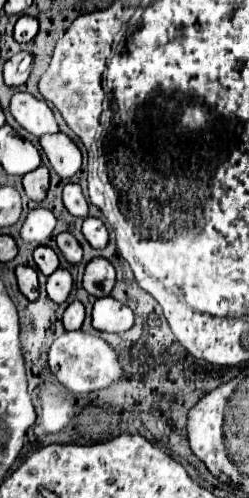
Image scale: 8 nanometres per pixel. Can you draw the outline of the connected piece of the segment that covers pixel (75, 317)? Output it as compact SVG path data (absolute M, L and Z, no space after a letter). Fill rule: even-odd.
M79 300L71 302L67 306L65 314L63 314L63 326L65 326L65 330L79 330L81 324L83 324L83 320L85 320L85 308L83 308L83 304Z

